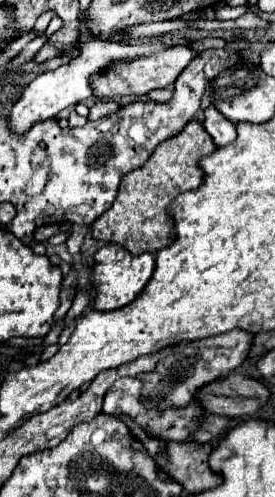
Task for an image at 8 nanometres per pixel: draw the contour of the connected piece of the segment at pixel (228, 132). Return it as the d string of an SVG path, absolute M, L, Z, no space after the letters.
M213 105L209 109L205 109L205 121L203 121L207 133L213 137L217 147L225 147L231 145L237 139L237 131L235 131L235 123L227 121Z

